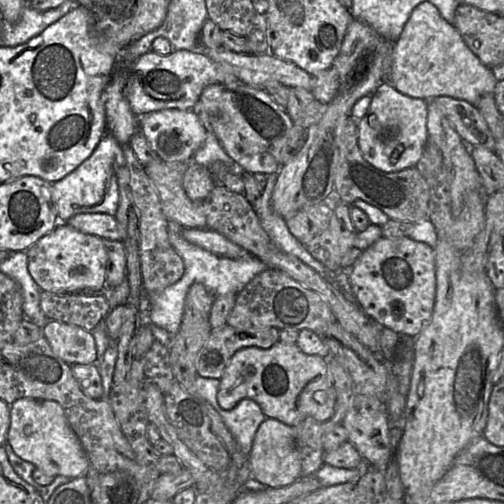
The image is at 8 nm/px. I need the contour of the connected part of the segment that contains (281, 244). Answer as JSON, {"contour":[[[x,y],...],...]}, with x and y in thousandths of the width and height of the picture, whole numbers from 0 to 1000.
{"contour":[[[550,343],[532,349],[520,387],[502,405],[522,454],[532,462],[544,486],[563,502],[587,508],[607,526],[635,542],[641,550],[659,554],[661,542],[633,518],[613,506],[605,490],[575,462],[565,438],[538,409],[538,391],[548,365]]]}

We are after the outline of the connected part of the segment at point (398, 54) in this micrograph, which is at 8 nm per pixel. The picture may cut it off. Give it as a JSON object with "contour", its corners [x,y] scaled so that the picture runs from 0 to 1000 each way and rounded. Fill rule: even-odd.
{"contour":[[[839,4],[825,12],[817,22],[808,46],[802,52],[798,65],[794,67],[790,79],[782,85],[782,115],[778,123],[778,133],[774,137],[774,165],[798,187],[819,192],[835,194],[843,198],[853,198],[869,190],[891,190],[915,198],[923,198],[946,210],[946,202],[962,188],[978,188],[978,181],[988,159],[982,155],[974,135],[964,131],[925,89],[915,67],[901,54],[899,48],[889,46],[871,26],[869,18],[851,4]]]}

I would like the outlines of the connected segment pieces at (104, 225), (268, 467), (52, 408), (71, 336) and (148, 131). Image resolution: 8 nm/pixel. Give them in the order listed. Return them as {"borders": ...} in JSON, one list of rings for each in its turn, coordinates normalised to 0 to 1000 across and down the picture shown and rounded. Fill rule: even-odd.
{"borders":[[[[202,423],[153,425],[143,429],[131,440],[119,442],[129,442],[135,448],[147,452],[149,456],[155,456],[171,464],[188,466],[200,474],[236,476],[244,480],[248,472],[248,456],[234,446],[226,429],[214,425]]],[[[544,829],[526,831],[506,861],[490,905],[498,946],[530,966],[573,962],[597,946],[595,899],[585,871],[585,851]]],[[[42,790],[20,802],[20,843],[12,881],[42,911],[101,944],[141,950],[171,938],[177,913],[155,867],[141,851],[121,804],[101,794]]],[[[97,635],[83,649],[105,698],[137,724],[181,722],[192,714],[190,677],[183,657],[153,645]]],[[[323,216],[300,222],[276,232],[276,256],[312,312],[327,321],[379,321],[411,268],[381,216]]]]}

